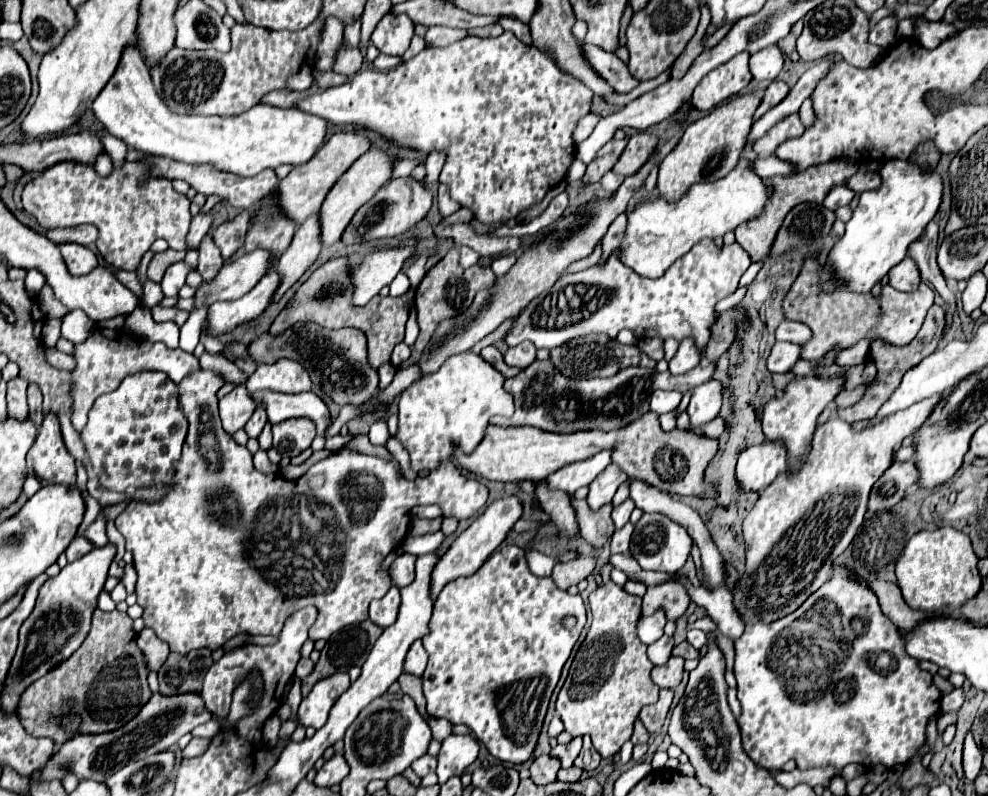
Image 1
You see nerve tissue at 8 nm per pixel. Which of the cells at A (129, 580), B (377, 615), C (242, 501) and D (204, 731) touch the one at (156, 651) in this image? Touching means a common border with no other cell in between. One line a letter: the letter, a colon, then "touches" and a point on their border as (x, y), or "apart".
A: apart
B: apart
C: touches (159, 637)
D: apart

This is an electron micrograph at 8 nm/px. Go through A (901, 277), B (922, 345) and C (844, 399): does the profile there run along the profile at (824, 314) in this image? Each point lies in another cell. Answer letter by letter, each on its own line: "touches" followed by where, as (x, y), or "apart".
A: touches (904, 291)
B: touches (911, 340)
C: apart

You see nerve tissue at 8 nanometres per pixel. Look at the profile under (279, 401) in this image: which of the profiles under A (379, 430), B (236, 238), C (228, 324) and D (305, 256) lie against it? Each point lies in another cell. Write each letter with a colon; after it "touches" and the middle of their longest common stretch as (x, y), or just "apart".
A: apart
B: apart
C: apart
D: apart

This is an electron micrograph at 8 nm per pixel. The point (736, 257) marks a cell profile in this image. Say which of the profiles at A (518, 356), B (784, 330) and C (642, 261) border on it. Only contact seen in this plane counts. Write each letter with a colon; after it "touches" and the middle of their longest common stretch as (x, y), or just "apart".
A: touches (524, 341)
B: apart
C: touches (666, 269)

